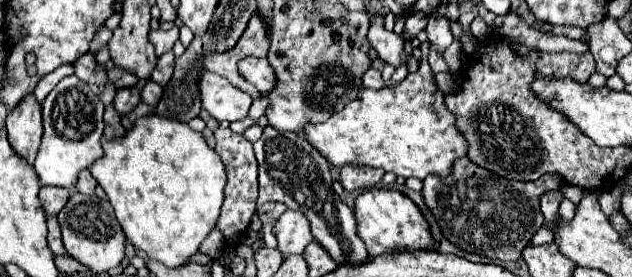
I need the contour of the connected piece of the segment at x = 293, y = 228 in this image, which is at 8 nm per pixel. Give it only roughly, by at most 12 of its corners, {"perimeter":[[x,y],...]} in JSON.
{"perimeter":[[290,209],[272,233],[284,257],[314,241],[308,219]]}

